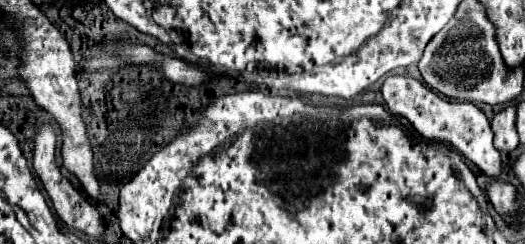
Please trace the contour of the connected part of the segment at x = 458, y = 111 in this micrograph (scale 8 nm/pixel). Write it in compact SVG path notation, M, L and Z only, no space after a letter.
M389 76L381 86L381 94L389 112L405 116L421 136L437 142L449 142L483 174L491 178L497 178L501 174L501 154L493 146L493 132L489 120L475 104L445 100L433 90L429 90L423 82L409 76Z

